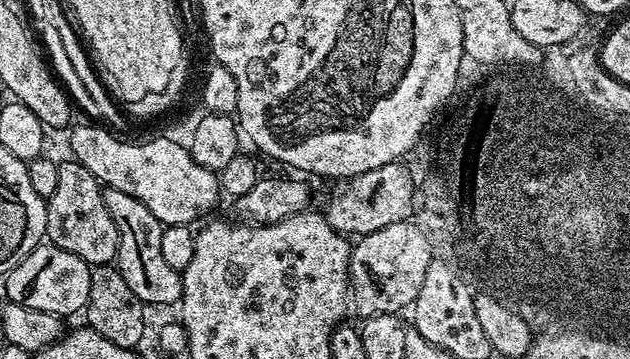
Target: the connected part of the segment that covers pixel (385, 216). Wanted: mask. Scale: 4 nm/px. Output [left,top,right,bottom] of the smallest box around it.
[325,162,416,236]

